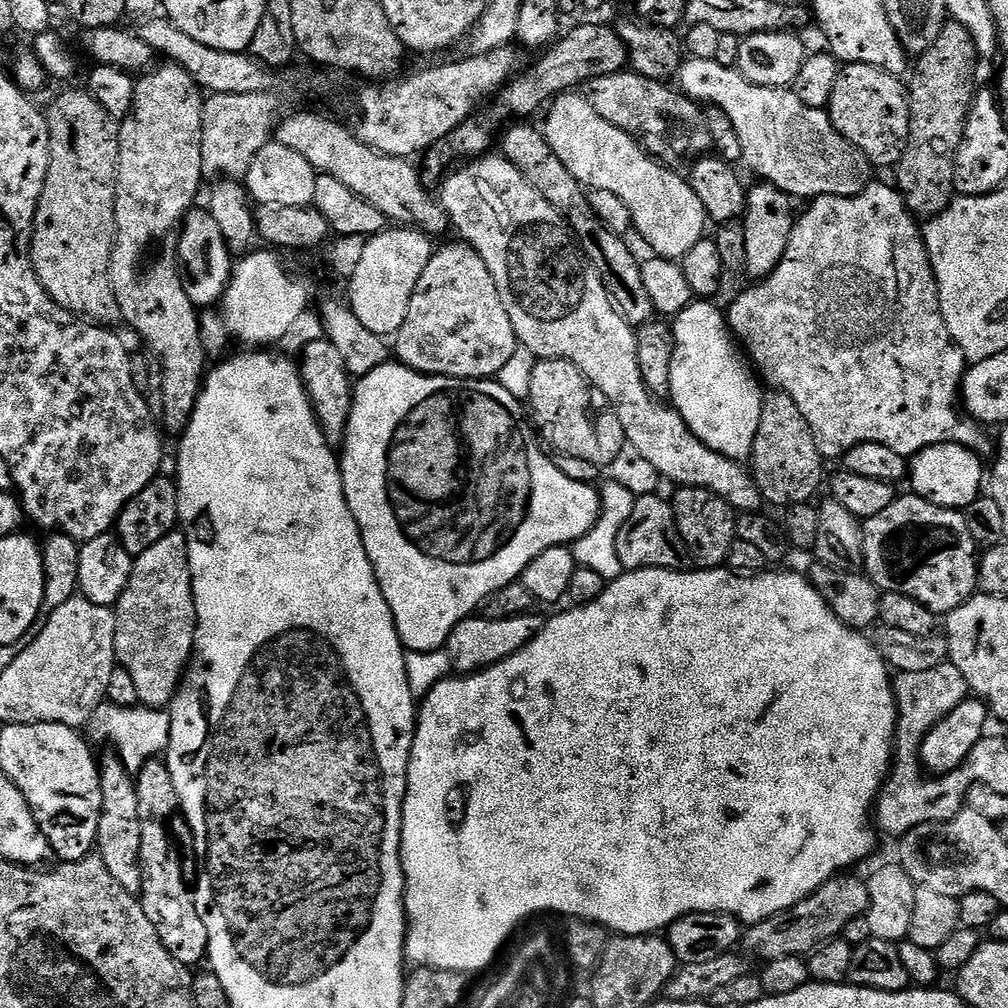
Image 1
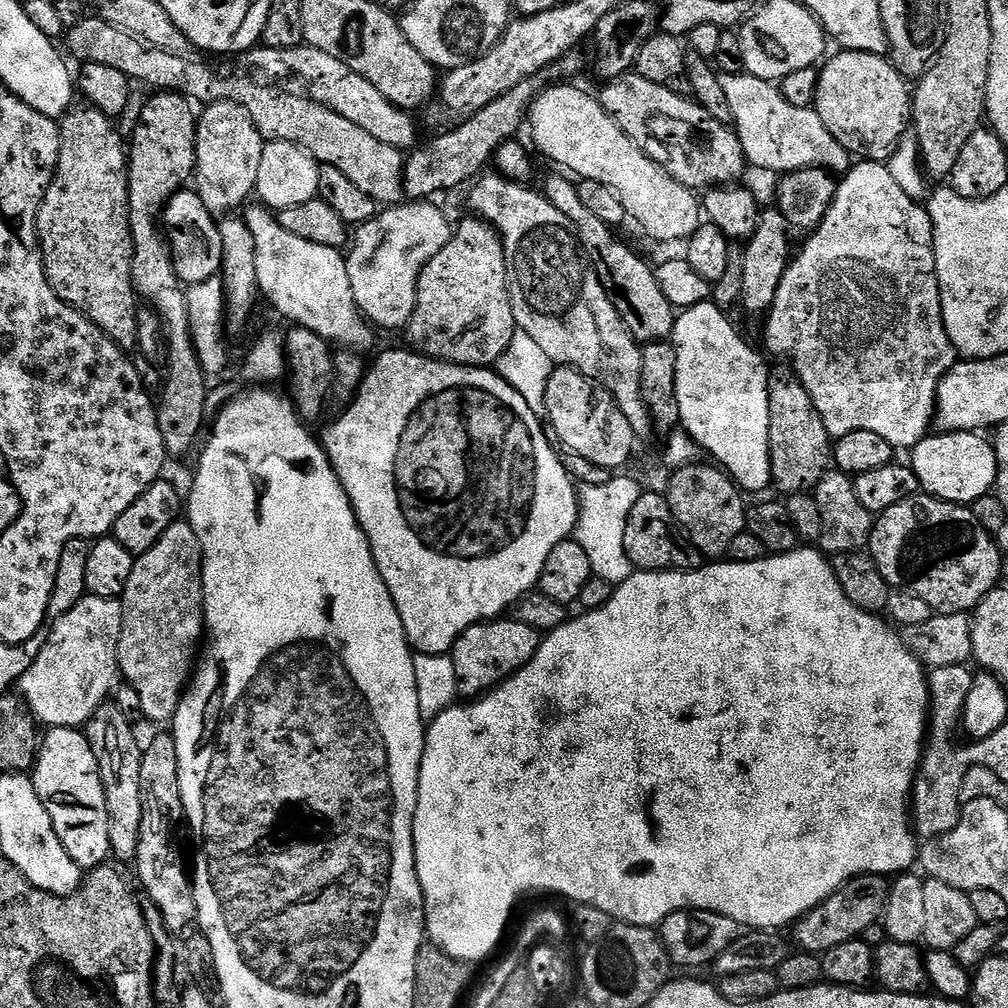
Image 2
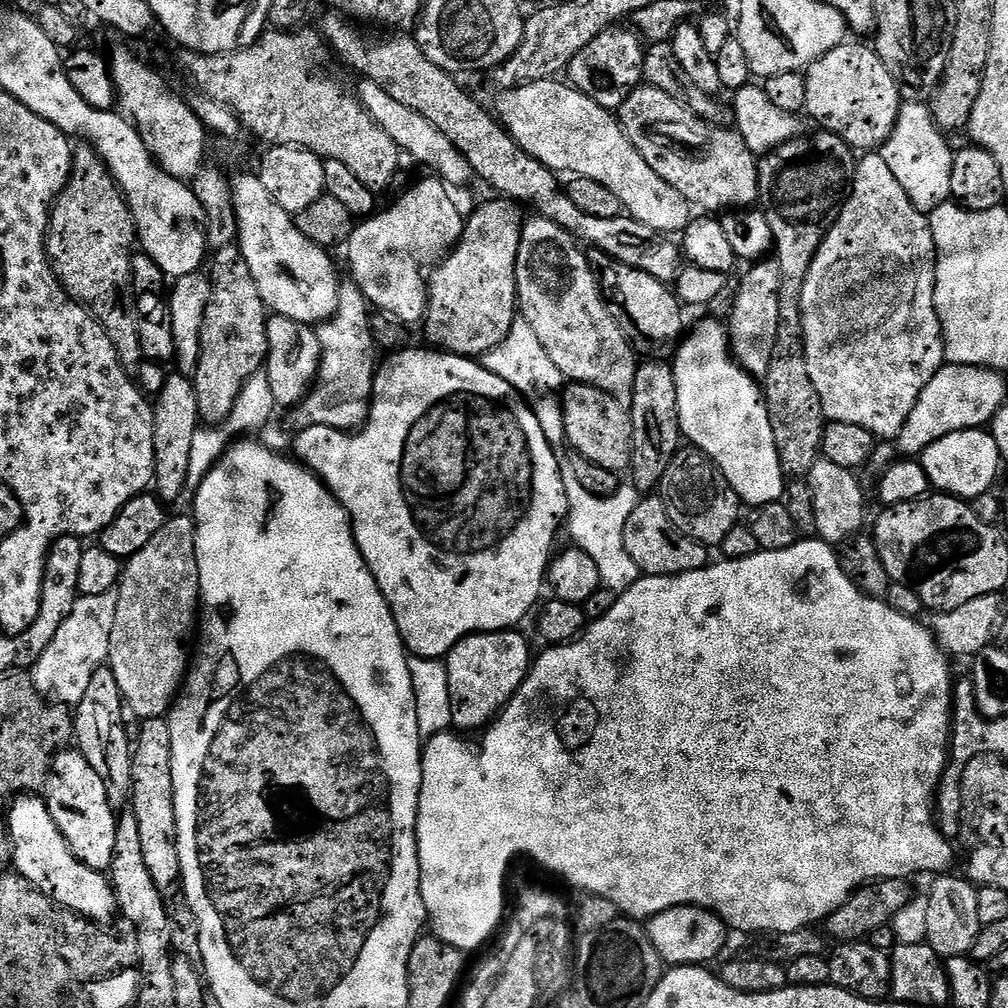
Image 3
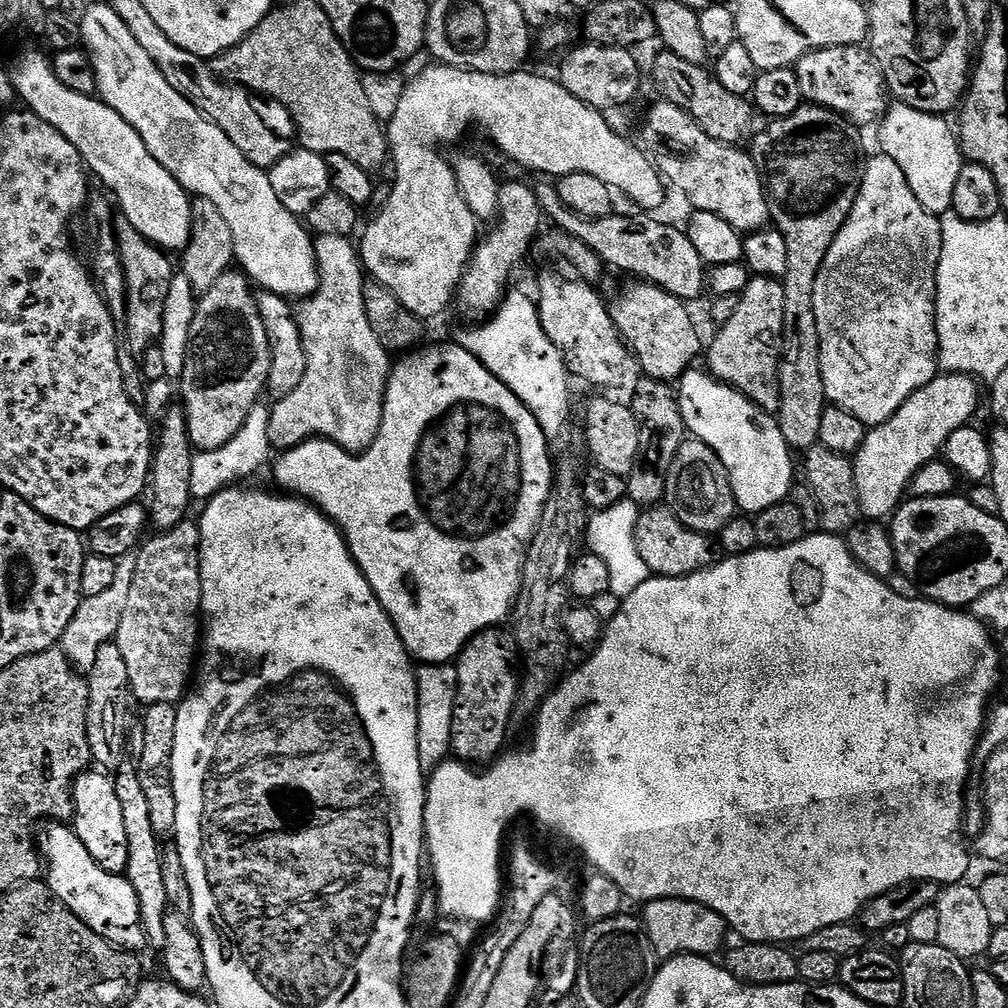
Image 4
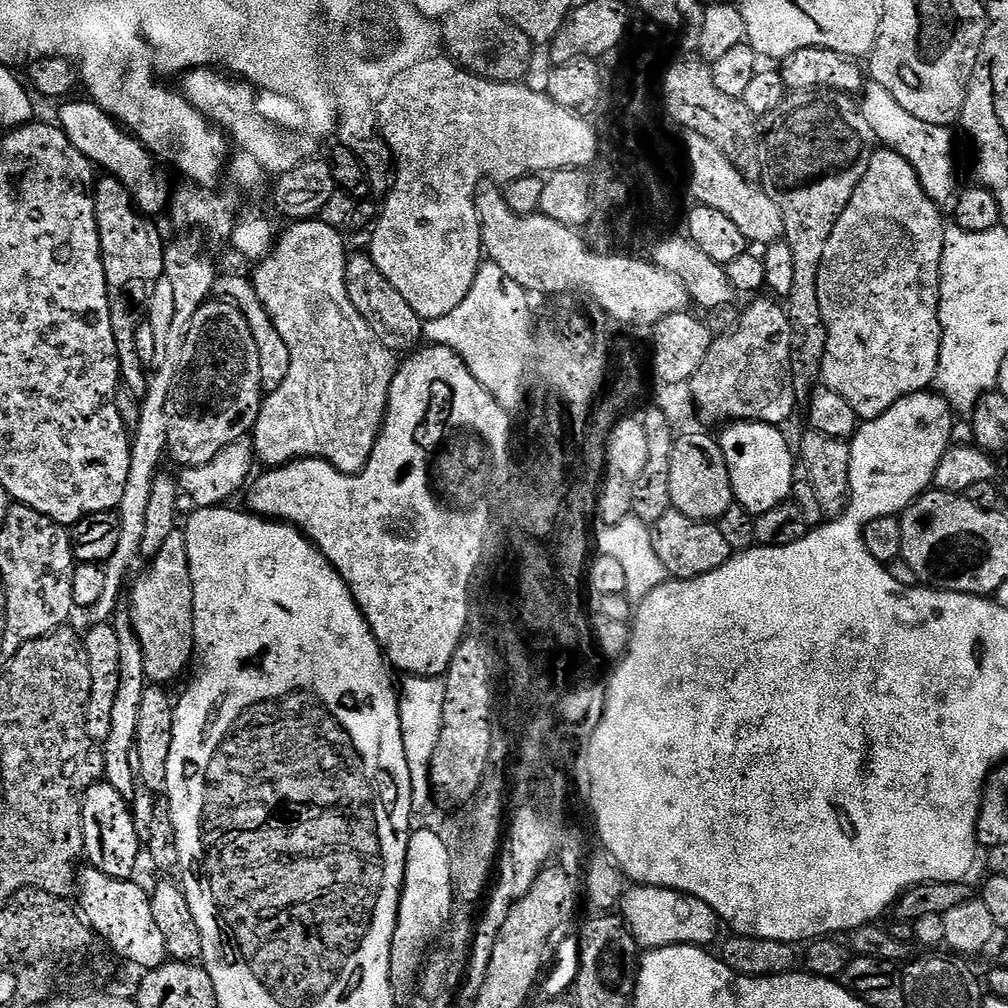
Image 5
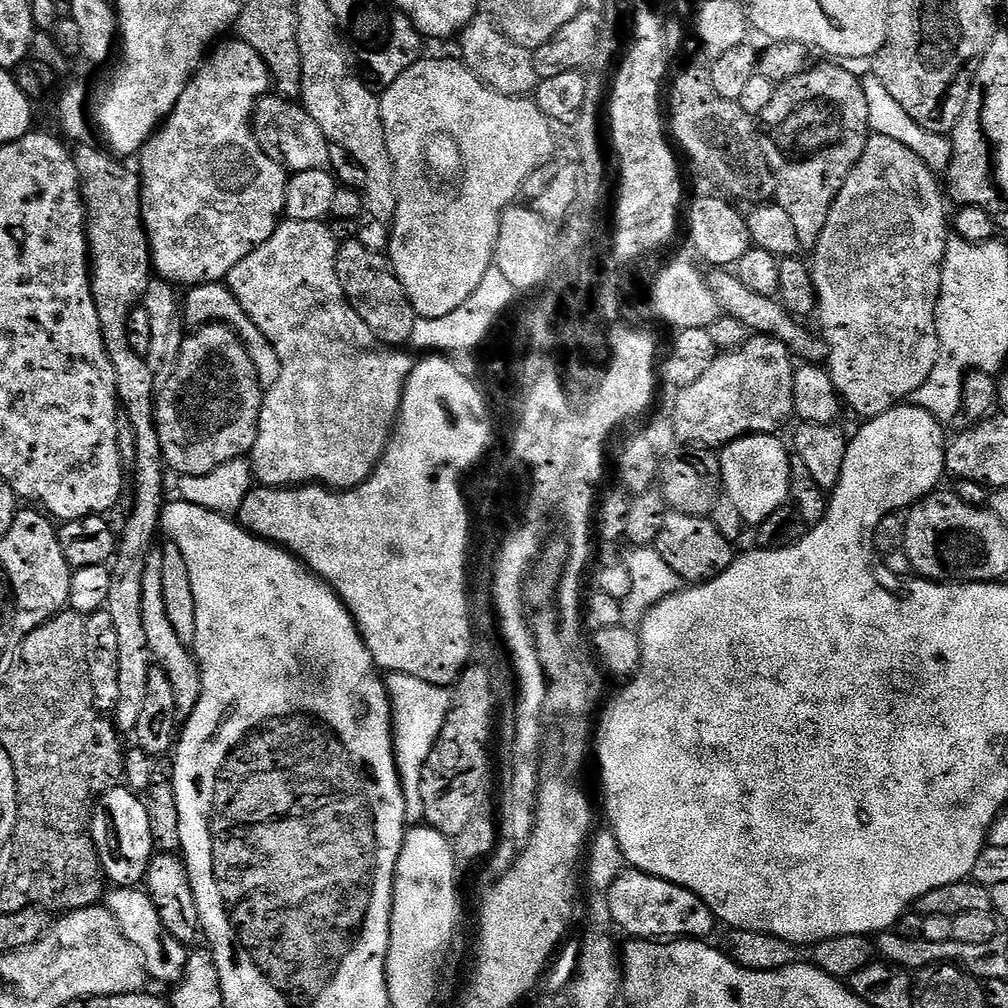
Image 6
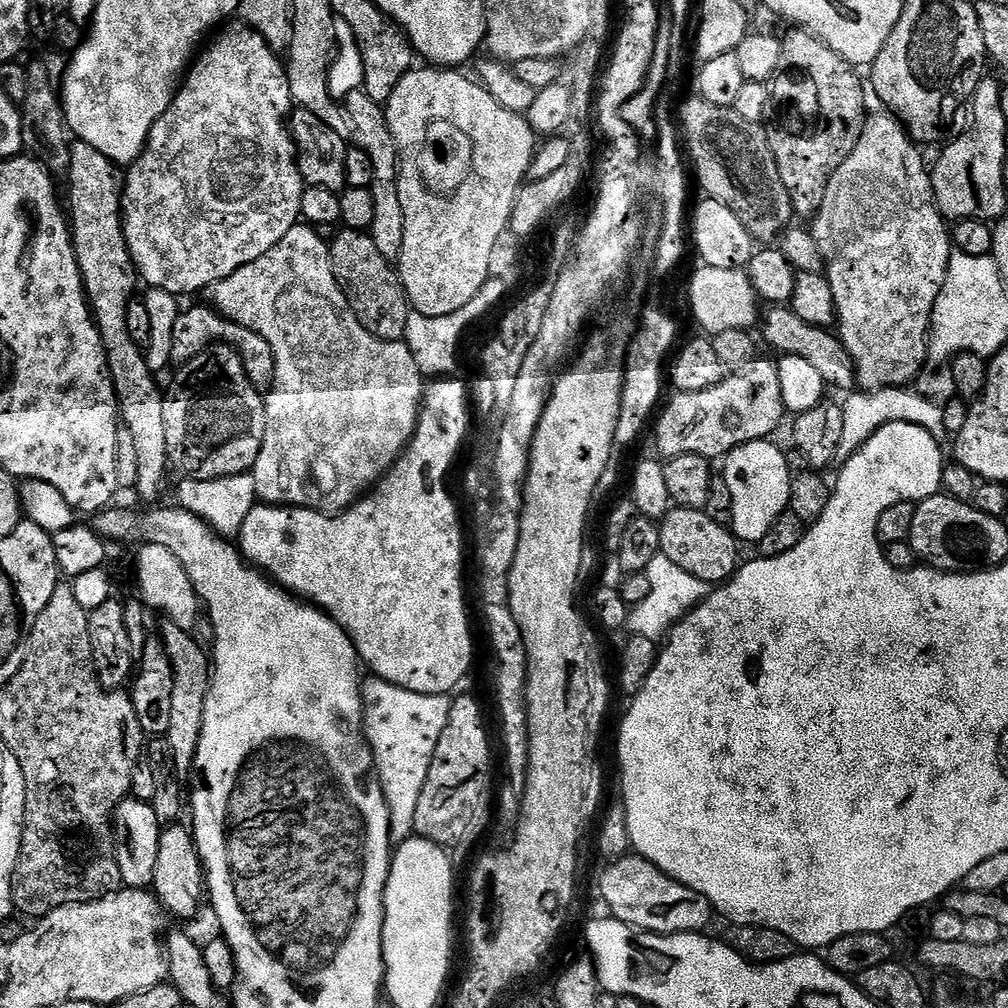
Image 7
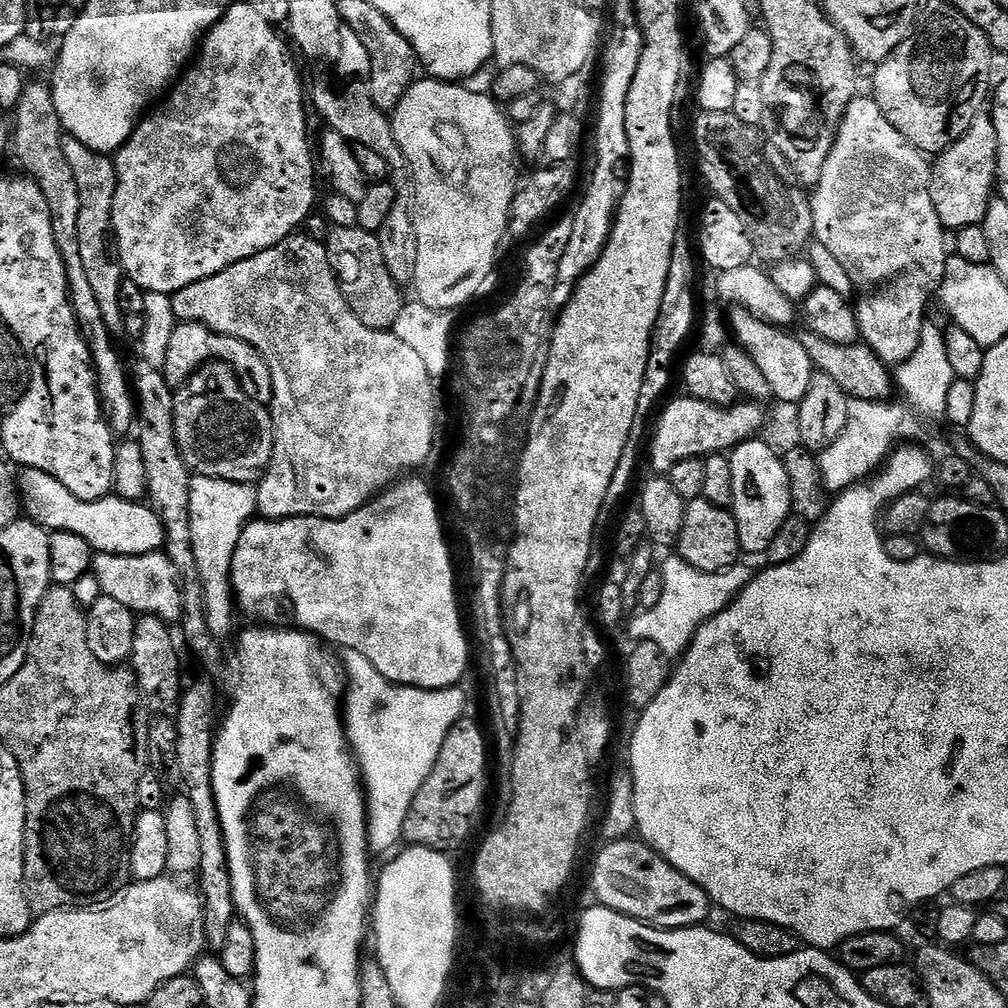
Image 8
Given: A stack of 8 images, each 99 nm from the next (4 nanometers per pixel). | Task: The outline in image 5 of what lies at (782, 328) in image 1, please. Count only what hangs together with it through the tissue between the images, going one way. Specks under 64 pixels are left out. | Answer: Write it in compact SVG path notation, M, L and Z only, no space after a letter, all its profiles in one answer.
M877 150L870 158L870 166L862 182L858 182L858 190L854 190L854 198L850 198L846 210L842 210L842 218L838 218L834 234L830 234L830 242L826 242L826 254L822 254L822 266L818 274L818 306L822 306L822 318L828 331L822 380L828 388L842 394L842 398L850 402L861 421L878 418L886 414L886 410L890 410L894 402L933 387L940 365L940 267L946 223L945 217L940 217L939 210L938 204L927 196L926 190L921 186L914 166L902 154L891 150Z

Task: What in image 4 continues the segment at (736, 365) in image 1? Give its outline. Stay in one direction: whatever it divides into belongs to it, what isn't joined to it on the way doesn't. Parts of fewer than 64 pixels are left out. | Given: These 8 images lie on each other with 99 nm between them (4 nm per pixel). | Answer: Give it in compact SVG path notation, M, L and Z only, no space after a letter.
M689 370L678 381L680 413L685 429L701 440L726 466L736 507L741 513L755 514L770 506L785 503L791 497L793 449L782 438L777 417L763 412L729 384L721 384L707 370Z

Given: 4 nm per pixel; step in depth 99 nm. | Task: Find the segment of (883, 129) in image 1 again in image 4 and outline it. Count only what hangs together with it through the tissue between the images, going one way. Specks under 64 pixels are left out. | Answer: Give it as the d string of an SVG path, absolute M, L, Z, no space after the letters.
M847 44L833 48L813 48L805 52L794 67L807 103L837 112L854 125L875 125L890 107L888 85L867 47Z

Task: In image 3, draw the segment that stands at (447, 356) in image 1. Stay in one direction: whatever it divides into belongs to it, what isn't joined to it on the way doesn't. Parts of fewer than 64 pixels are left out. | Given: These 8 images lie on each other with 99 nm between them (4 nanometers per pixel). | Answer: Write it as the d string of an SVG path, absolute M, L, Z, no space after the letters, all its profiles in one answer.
M492 199L496 200L478 205L465 219L459 245L431 269L423 328L433 349L483 358L502 343L518 319L516 263L526 212L515 200Z

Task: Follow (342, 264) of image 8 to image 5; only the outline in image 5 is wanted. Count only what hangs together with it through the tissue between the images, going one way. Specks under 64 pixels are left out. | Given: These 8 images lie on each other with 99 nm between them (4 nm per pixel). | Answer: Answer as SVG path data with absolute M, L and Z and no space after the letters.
M351 253L346 266L347 293L367 324L374 330L375 337L391 352L408 354L415 351L423 341L424 321L417 316L412 306L388 282L386 276L378 270L369 253Z

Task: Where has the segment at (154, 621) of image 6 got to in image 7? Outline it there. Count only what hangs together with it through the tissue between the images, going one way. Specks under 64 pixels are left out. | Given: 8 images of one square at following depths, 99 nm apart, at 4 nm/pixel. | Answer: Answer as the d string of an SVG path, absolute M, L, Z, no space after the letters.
M167 618L161 619L158 638L164 643L170 666L174 670L174 691L172 694L172 712L167 740L170 742L170 754L174 754L173 768L182 778L193 775L198 754L198 742L202 738L202 718L206 714L206 694L212 685L212 662L209 653L195 640L192 632L174 626Z

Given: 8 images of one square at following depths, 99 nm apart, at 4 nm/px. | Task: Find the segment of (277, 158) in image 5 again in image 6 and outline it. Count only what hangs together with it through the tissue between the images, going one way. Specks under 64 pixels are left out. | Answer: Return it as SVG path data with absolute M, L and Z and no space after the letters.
M269 94L260 101L254 117L256 140L263 146L267 156L276 157L280 163L295 174L302 170L325 170L331 165L334 155L322 126L310 118L308 111L299 103L279 94Z

